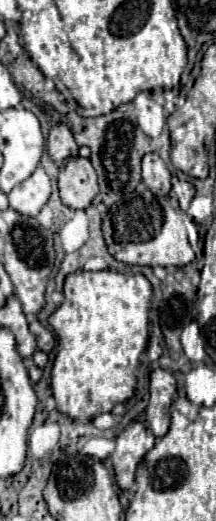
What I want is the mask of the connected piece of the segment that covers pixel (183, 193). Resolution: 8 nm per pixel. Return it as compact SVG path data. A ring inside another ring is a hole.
M176 176L172 178L172 192L178 196L178 202L180 202L180 208L182 210L188 210L188 204L190 200L194 198L194 184L186 182L186 180L178 180Z

